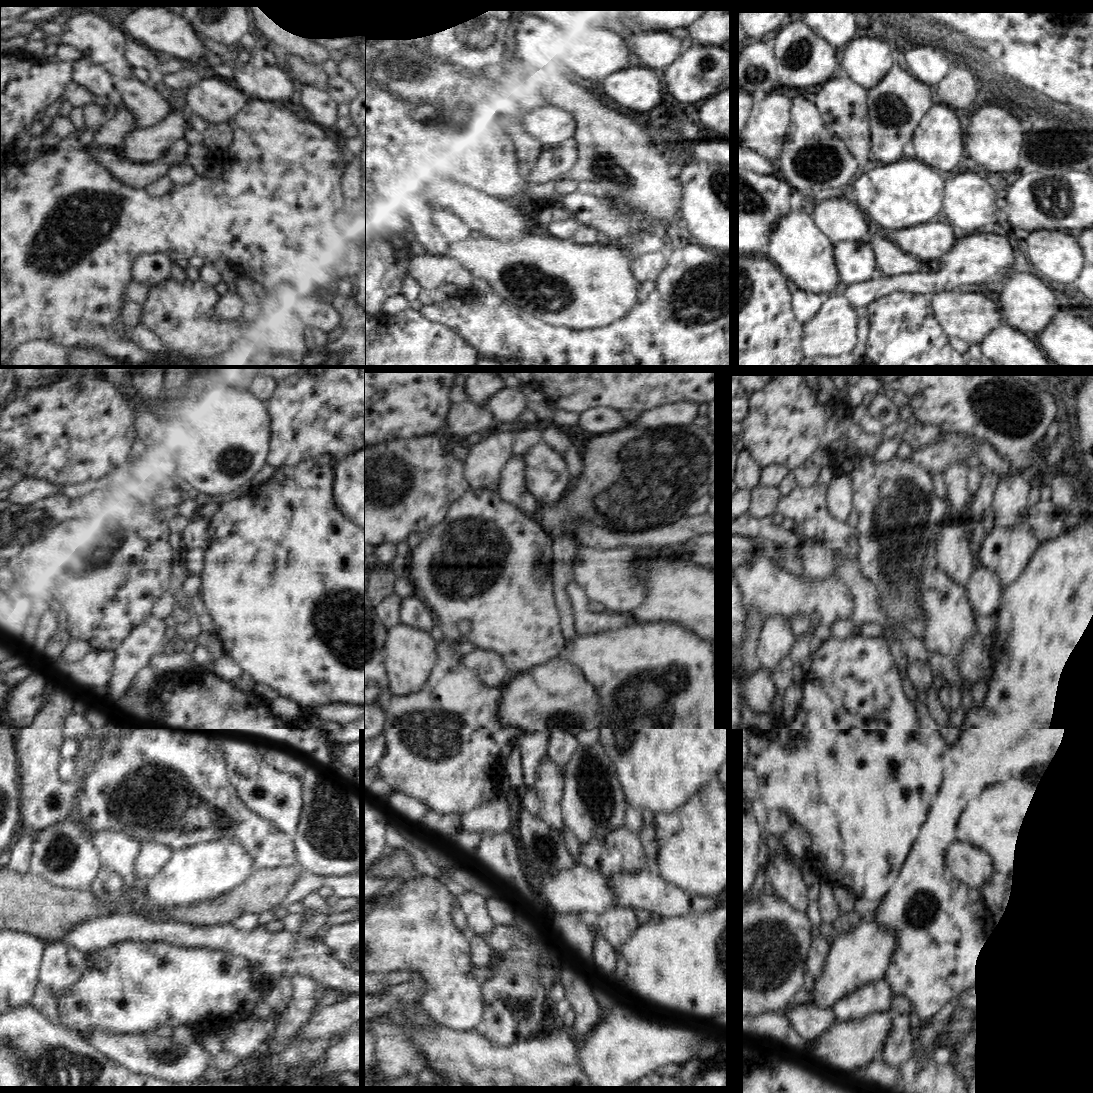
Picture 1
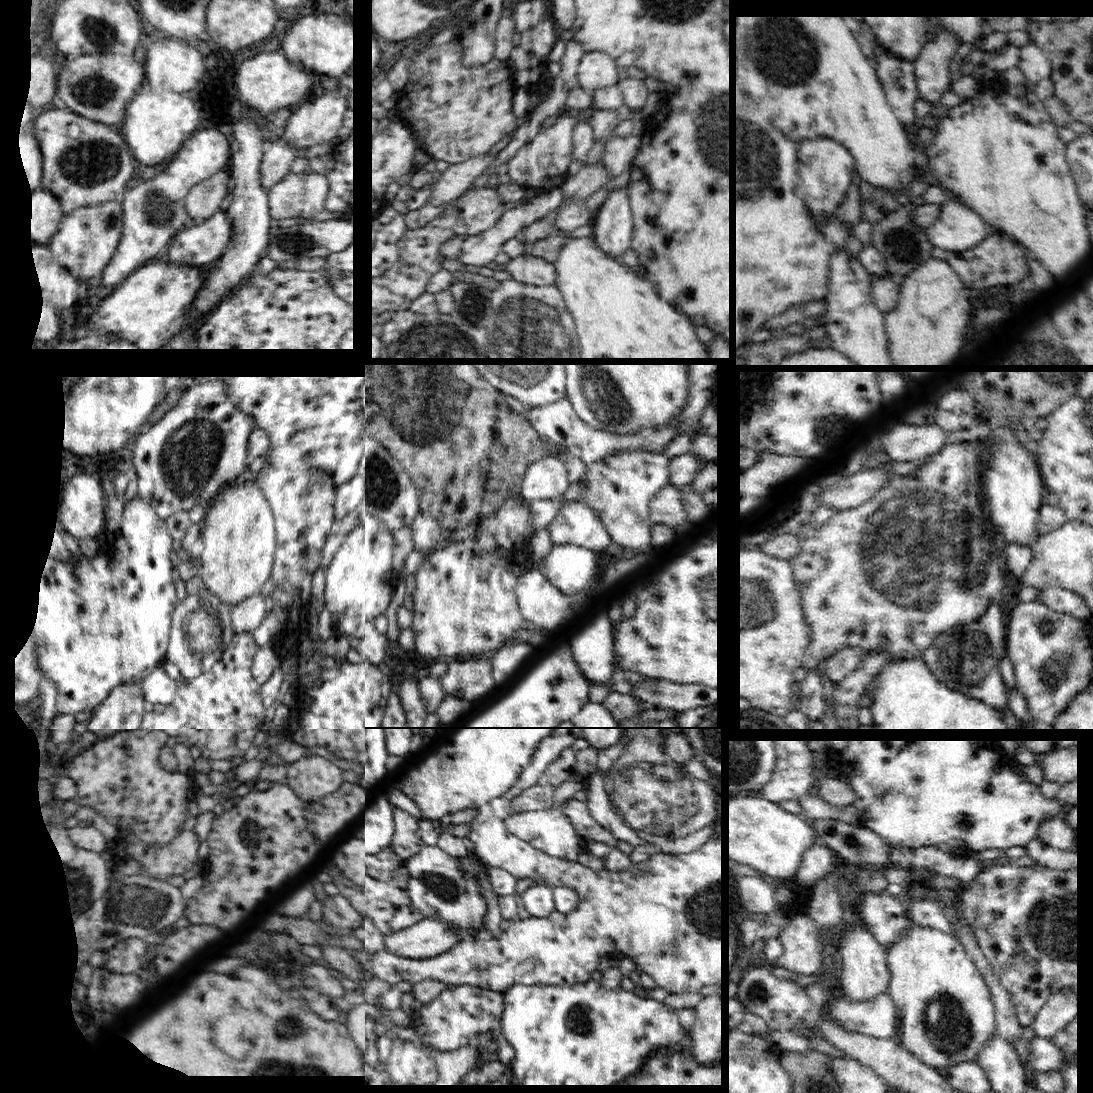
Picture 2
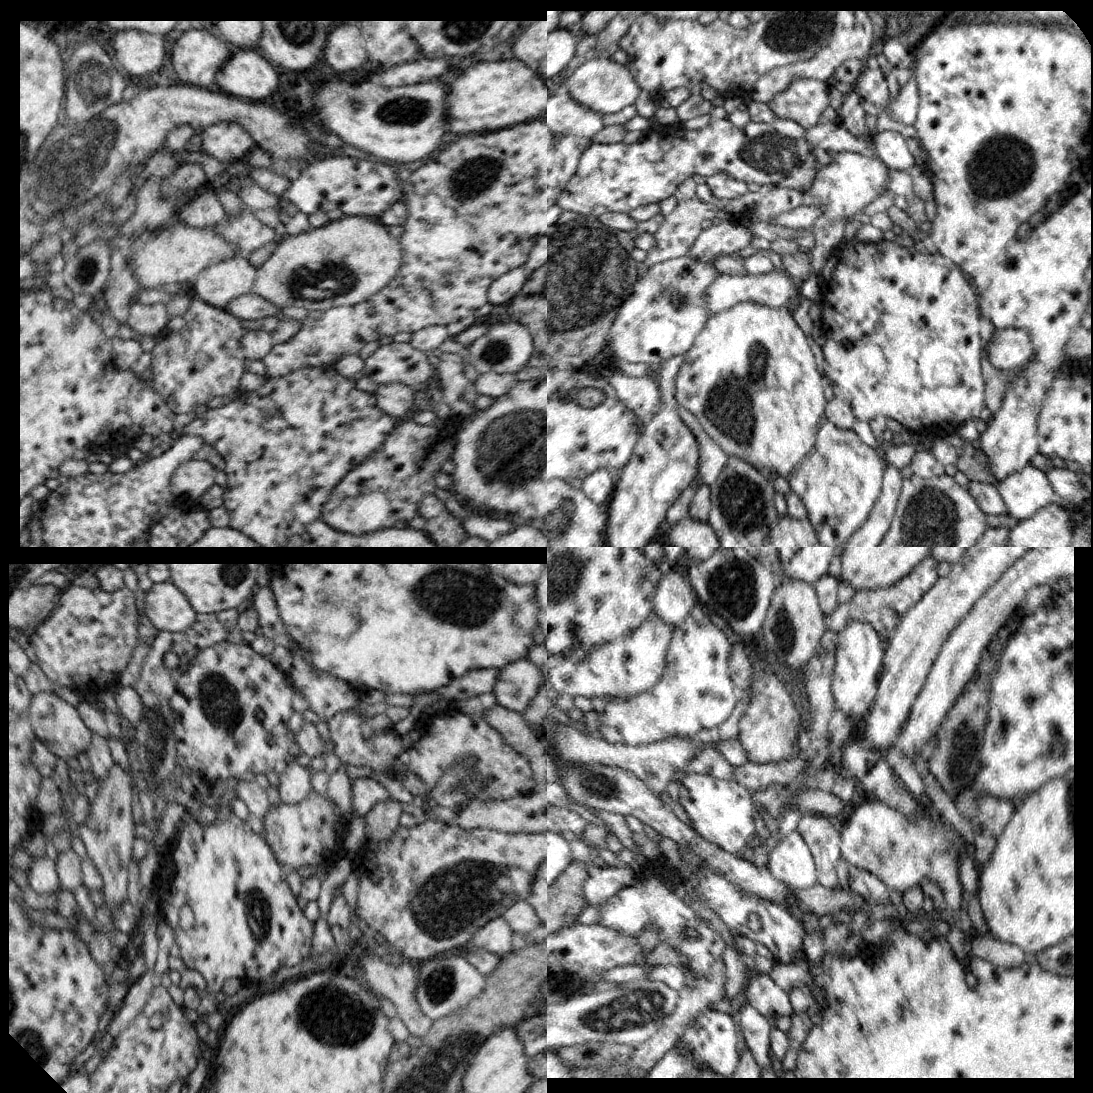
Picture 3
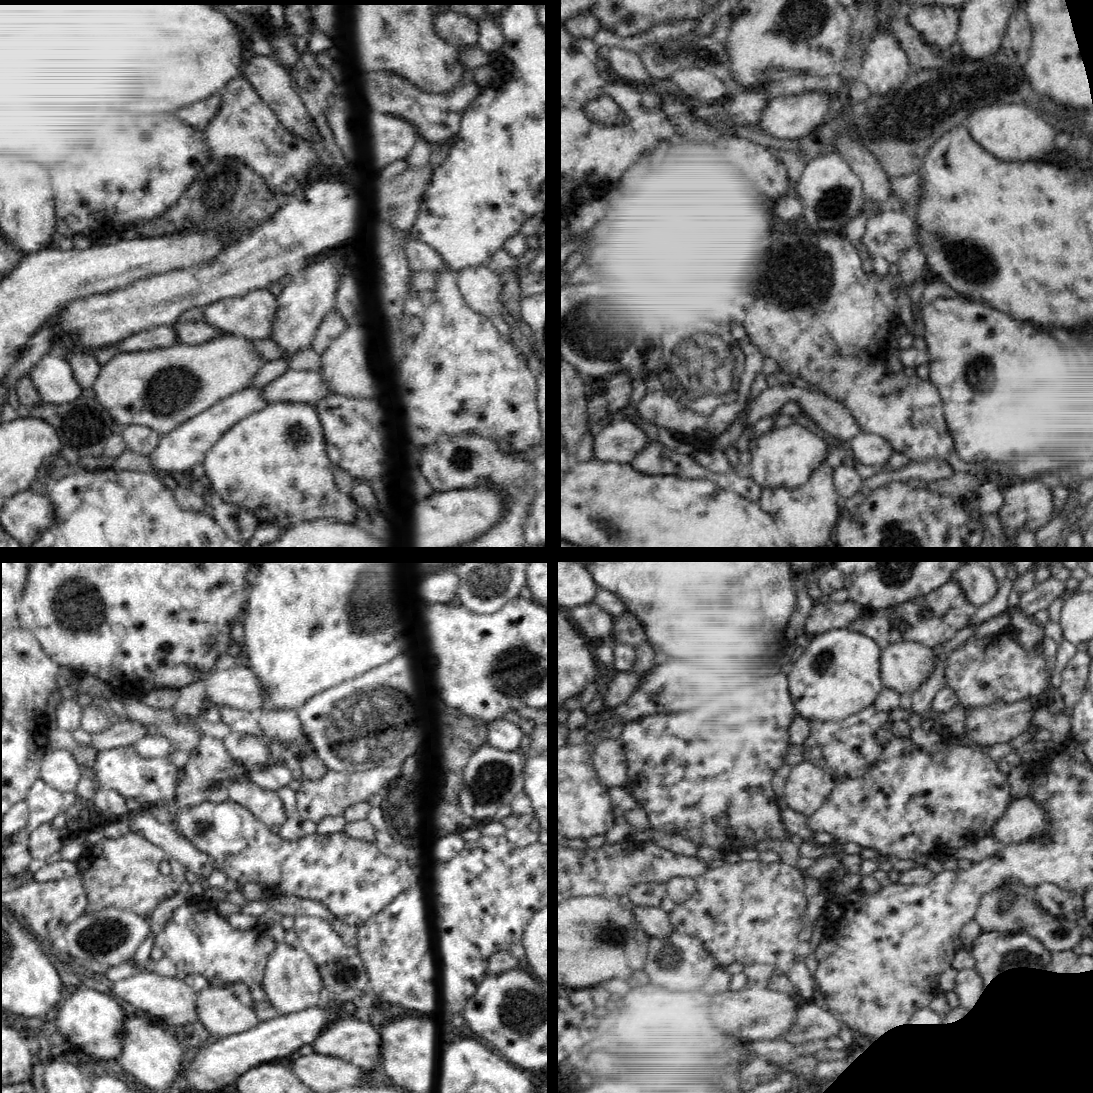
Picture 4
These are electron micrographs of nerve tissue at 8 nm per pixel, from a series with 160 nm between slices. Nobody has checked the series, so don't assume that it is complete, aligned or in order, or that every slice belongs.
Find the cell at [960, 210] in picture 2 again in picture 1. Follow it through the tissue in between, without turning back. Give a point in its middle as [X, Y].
[877, 998]

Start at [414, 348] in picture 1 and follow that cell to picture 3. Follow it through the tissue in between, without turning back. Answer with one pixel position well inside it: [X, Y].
[338, 431]

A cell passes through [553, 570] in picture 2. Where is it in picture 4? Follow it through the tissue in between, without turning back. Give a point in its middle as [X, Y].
[438, 585]

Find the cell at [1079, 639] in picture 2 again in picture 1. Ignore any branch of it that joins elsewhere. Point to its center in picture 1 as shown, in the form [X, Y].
[417, 935]

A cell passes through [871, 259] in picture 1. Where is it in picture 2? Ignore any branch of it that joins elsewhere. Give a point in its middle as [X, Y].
[200, 245]

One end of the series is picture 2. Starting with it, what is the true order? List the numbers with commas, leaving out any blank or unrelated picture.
2, 4, 3, 1

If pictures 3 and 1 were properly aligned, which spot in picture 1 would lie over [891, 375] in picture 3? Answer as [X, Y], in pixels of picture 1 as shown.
[819, 785]

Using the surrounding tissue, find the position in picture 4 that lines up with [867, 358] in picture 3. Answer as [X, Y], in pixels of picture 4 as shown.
[169, 567]

